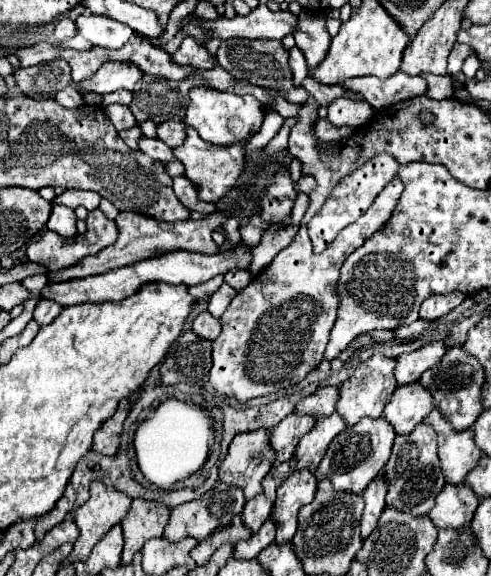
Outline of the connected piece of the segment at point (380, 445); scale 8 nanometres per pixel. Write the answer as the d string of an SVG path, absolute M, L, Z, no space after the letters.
M362 419L352 427L346 427L338 437L332 439L318 471L316 477L328 477L338 491L352 491L352 493L362 493L368 483L384 469L386 461L390 459L392 443L394 443L394 427L384 419Z

